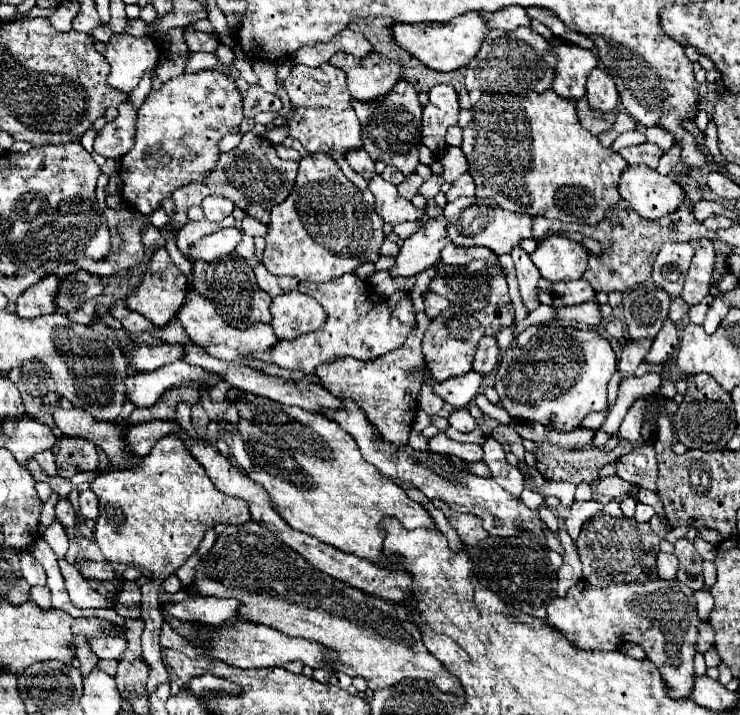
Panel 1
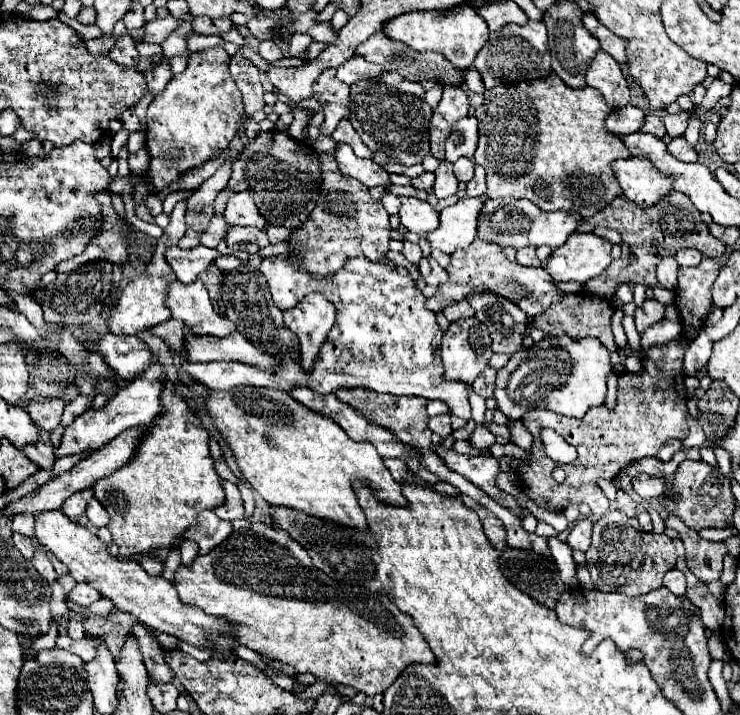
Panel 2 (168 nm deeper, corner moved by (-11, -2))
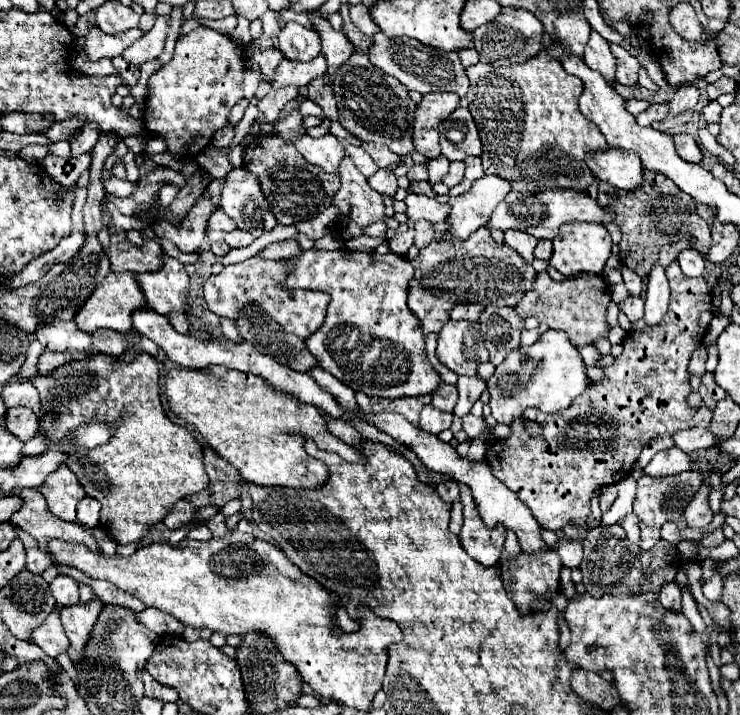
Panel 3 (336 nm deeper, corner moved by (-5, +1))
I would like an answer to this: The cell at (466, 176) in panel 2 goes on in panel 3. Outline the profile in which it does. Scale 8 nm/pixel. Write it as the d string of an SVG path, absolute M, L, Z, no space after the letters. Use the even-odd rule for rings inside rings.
M452 162L450 164L450 172L444 176L444 184L448 186L448 188L452 188L452 186L456 186L460 180L462 180L462 176L464 176L464 162Z

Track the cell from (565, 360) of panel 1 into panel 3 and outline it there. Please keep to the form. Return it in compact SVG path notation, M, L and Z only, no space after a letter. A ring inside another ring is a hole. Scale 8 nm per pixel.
M546 330L538 342L534 342L532 346L516 348L500 366L496 366L494 376L488 380L492 416L496 418L496 422L510 424L510 420L514 420L514 416L520 416L528 406L542 412L564 410L576 396L580 396L586 386L588 376L576 346L570 344L564 332Z

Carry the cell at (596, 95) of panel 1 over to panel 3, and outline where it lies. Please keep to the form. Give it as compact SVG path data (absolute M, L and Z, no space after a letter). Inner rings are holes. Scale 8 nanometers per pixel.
M590 32L590 40L584 48L584 62L592 68L598 70L610 84L614 84L614 72L616 72L616 58L610 52L610 44L596 32Z

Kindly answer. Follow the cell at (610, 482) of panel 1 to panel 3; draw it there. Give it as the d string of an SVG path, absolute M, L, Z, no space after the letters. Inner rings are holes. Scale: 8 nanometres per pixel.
M678 446L658 452L652 462L644 468L644 474L648 476L670 476L670 474L678 474L684 470L690 470L692 466L692 456L682 452Z

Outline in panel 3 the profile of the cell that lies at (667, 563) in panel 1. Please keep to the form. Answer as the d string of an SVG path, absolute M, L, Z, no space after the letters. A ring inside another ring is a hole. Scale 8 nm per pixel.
M674 582L666 584L666 588L662 588L662 592L660 592L660 602L670 612L682 612L682 594L680 594L680 588Z

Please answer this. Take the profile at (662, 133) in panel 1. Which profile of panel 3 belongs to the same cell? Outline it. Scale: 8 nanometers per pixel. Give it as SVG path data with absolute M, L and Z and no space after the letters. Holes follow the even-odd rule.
M686 84L686 86L680 86L676 90L676 94L672 96L670 100L670 114L680 114L684 110L690 110L696 106L698 102L698 86L696 84Z

